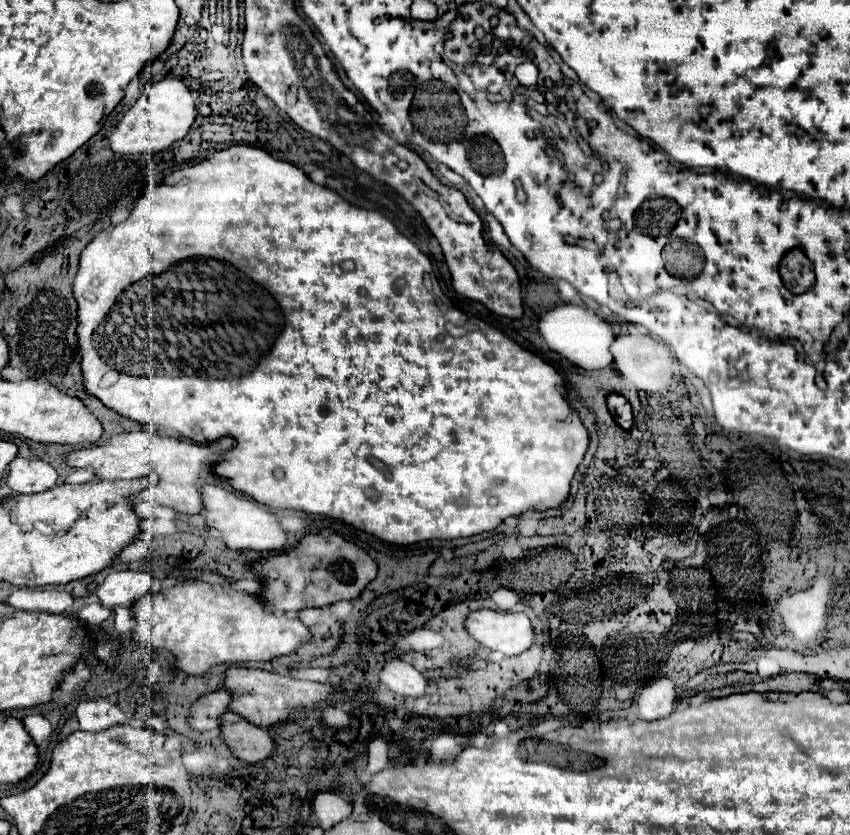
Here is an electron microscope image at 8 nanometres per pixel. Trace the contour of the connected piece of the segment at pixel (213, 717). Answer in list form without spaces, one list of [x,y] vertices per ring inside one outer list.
[[[216,690],[208,696],[202,696],[196,702],[196,708],[192,708],[192,728],[206,732],[206,730],[218,730],[220,718],[230,710],[232,694],[228,690]]]

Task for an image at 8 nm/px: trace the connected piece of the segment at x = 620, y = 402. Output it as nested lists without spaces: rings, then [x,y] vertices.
[[[610,394],[608,396],[608,410],[614,416],[614,420],[618,422],[618,426],[622,426],[624,430],[630,430],[634,426],[634,416],[632,416],[632,406],[628,404],[628,400],[620,394]]]

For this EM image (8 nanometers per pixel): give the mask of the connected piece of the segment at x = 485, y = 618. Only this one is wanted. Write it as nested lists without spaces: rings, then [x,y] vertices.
[[[476,610],[466,618],[466,630],[484,648],[516,656],[534,646],[534,628],[526,612]]]

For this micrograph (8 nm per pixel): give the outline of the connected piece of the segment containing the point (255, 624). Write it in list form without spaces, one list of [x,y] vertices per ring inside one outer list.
[[[184,584],[170,588],[160,594],[146,594],[132,606],[138,626],[134,628],[134,640],[144,648],[166,648],[176,656],[176,668],[192,674],[204,676],[210,668],[218,664],[240,664],[240,662],[264,662],[278,656],[296,652],[300,646],[312,642],[312,632],[290,614],[268,612],[260,596],[236,592],[232,588],[212,586],[212,584]]]

